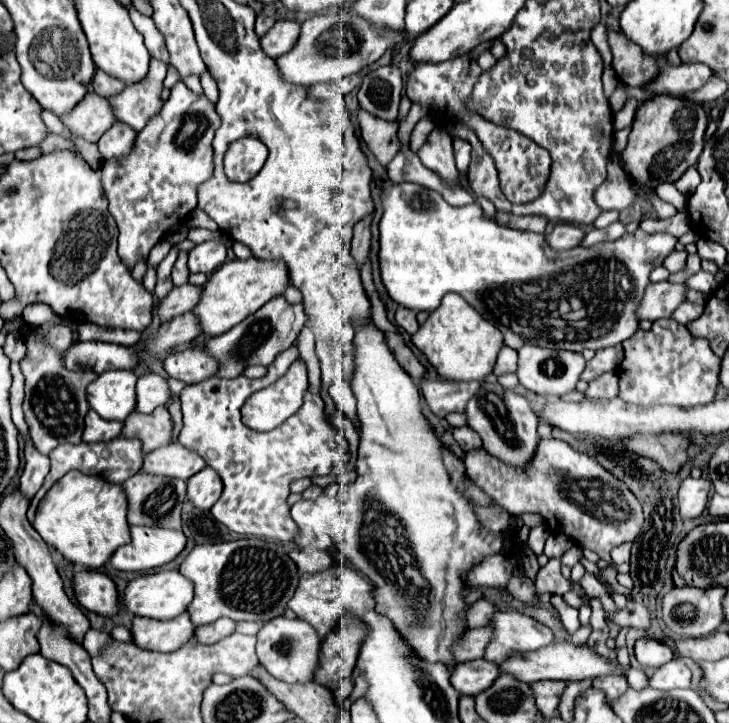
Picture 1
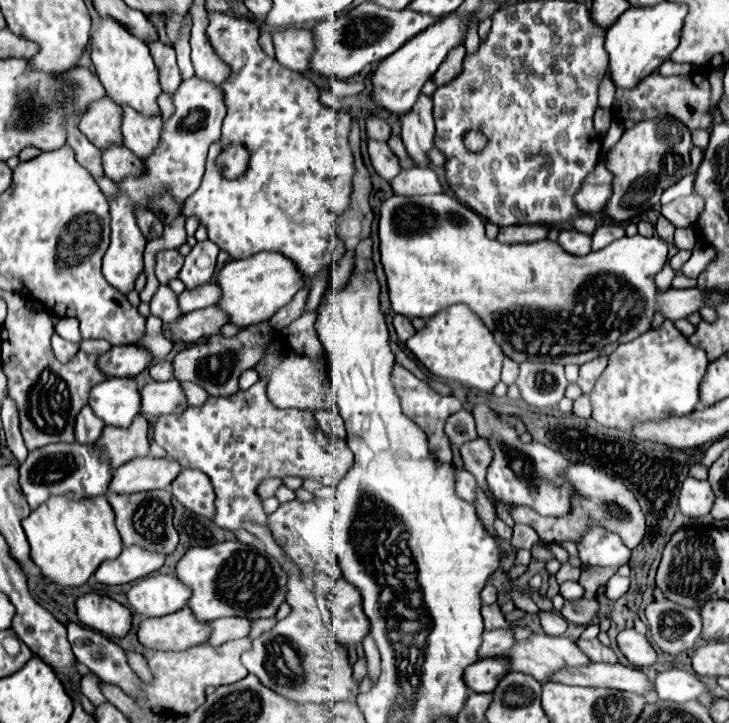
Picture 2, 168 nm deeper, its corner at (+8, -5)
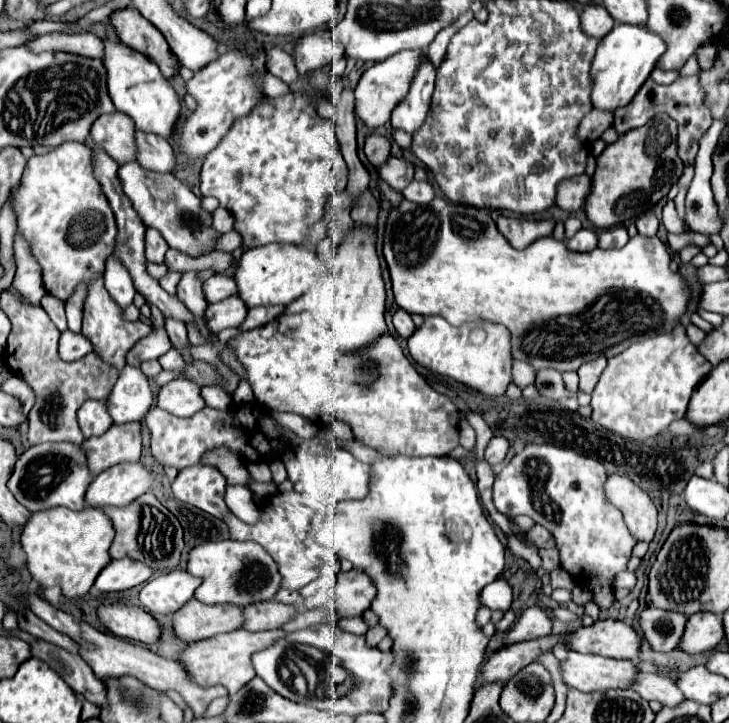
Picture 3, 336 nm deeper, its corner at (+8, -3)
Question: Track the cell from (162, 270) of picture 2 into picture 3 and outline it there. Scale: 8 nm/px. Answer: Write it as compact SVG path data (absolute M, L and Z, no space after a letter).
M146 229L146 259L152 263L164 263L164 255L168 251L168 243L156 229Z

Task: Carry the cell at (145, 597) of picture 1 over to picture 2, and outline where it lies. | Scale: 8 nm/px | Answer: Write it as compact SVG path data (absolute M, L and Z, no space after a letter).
M158 573L138 581L126 597L130 607L142 617L162 617L180 611L190 599L190 589L176 575Z

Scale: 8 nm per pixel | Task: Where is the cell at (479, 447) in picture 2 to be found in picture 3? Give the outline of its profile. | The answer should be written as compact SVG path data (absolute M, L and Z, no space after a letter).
M492 437L486 447L486 461L490 465L504 463L508 453L510 453L510 441L506 437Z

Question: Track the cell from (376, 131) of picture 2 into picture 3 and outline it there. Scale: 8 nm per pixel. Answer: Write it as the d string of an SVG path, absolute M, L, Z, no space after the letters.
M370 133L366 139L366 145L364 145L364 153L374 167L380 167L390 157L390 143L382 135Z

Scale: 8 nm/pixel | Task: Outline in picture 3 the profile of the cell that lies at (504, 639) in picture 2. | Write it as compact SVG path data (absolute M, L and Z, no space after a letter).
M528 607L518 623L506 633L504 643L518 643L518 641L528 641L528 639L538 639L544 635L552 633L552 617L548 611L542 607Z

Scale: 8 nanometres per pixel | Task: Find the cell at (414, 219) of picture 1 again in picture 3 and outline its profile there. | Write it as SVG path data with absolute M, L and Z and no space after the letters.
M436 197L430 205L416 205L412 201L402 201L398 207L394 207L390 211L388 223L386 223L386 235L384 235L384 257L386 257L388 269L390 269L392 289L394 289L394 297L396 297L398 307L402 307L408 313L418 313L418 315L424 315L424 317L426 315L440 315L452 325L470 323L470 321L472 323L474 321L502 323L512 333L512 355L514 355L514 359L530 363L536 371L540 371L540 369L556 369L560 373L576 371L582 363L592 361L600 355L606 355L608 351L612 351L616 345L620 345L624 341L630 343L630 341L636 341L636 339L642 341L642 339L652 339L656 335L666 335L686 315L690 295L692 295L690 285L686 285L686 281L670 269L670 251L658 237L636 235L622 249L600 249L600 247L596 247L590 253L574 253L566 247L564 241L558 241L554 237L542 237L542 239L534 241L530 247L518 251L504 239L504 235L500 235L496 223L490 219L488 211L476 209L476 207L470 207L470 205L452 203L452 201L440 199L440 197Z

